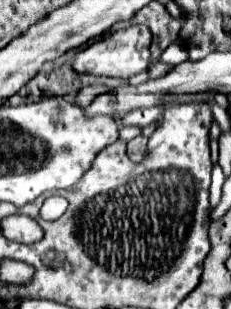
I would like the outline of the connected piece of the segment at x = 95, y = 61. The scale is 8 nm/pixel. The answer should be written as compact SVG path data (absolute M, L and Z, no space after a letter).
M136 24L126 30L116 30L108 38L98 40L96 44L88 46L90 48L90 74L98 76L114 76L114 78L130 78L138 72L148 70L150 66L150 42L152 34L146 26Z

